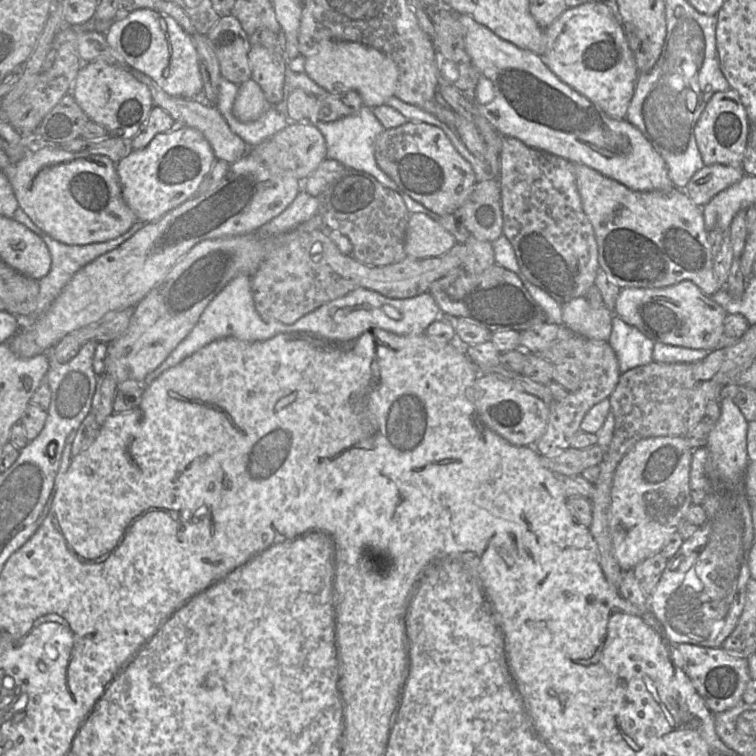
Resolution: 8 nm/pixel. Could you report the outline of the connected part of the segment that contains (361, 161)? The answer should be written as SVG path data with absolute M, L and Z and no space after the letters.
M364 105L357 113L343 117L339 120L333 122L321 122L315 120L312 123L317 127L325 139L326 158L339 161L347 169L363 171L372 175L382 185L398 193L411 214L423 213L436 222L439 221L439 217L436 213L427 209L422 204L412 199L408 194L403 192L398 185L377 165L375 160L375 145L378 137L384 131L384 128L374 115L372 108Z

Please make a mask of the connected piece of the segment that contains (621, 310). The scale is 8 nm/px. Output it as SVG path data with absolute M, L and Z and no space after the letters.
M684 280L664 288L622 289L616 301L614 315L639 329L654 342L713 351L717 349L728 314L696 284Z

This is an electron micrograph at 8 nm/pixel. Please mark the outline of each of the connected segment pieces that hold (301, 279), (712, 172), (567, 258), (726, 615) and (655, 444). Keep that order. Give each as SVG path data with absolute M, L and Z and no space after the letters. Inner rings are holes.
M324 229L310 232L291 230L276 236L276 238L272 243L272 250L251 278L251 291L254 307L261 319L264 321L278 321L282 324L293 324L323 304L340 298L358 288L373 290L393 299L415 297L429 291L429 287L434 281L442 278L451 270L462 267L468 254L465 244L456 243L455 246L441 256L425 259L406 257L400 262L387 266L368 266L353 258L352 255L341 253L336 244L324 232Z
M738 165L704 166L692 176L684 191L697 206L703 207L714 196L740 181L744 175Z
M503 137L499 165L503 235L513 246L521 272L561 306L585 296L595 284L600 266L594 229L582 208L574 164L564 158L530 148L516 138Z
M723 397L720 399L720 408L721 413L718 420L712 425L710 433L708 435L708 440L705 447L708 450L708 460L706 464L706 473L710 480L711 490L706 495L703 500L702 506L704 511L706 512L706 521L705 523L698 528L698 530L687 540L683 542L680 549L676 552L676 554L669 558L667 561L667 565L662 573L662 576L651 593L648 595L649 597L649 611L653 615L653 617L660 622L662 625L665 634L669 641L673 644L683 644L689 643L703 647L722 647L723 642L726 638L733 632L735 629L739 617L743 611L745 601L746 601L746 590L747 584L751 579L751 573L748 565L749 551L753 544L754 540L754 528L751 514L751 506L749 500L745 493L744 488L744 476L747 469L747 466L750 462L747 455L747 428L748 421L745 419L744 415L738 408L738 406L733 402L730 397Z
M661 436L650 437L639 440L627 452L618 464L614 473L611 488L611 504L609 509L609 528L612 540L614 556L623 571L632 571L633 568L646 558L661 552L670 536L678 531L680 524L685 520L688 508L691 506L691 495L689 487L689 473L692 458L692 449L684 436Z

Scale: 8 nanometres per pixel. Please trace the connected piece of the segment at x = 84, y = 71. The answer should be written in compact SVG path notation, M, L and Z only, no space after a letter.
M102 60L83 63L72 86L71 95L90 121L104 127L110 137L132 140L145 127L155 106L149 88L126 68Z

